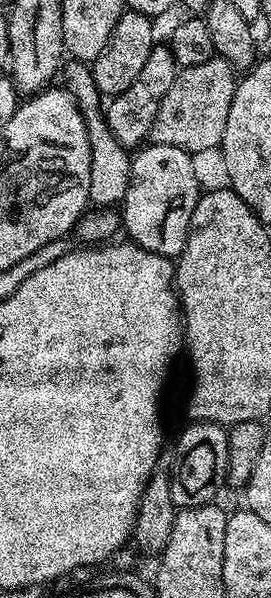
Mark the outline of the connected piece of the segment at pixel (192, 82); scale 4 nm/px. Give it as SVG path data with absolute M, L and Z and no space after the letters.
M213 58L202 62L202 66L180 68L174 86L170 86L166 98L162 98L162 106L158 106L150 133L151 143L178 146L191 153L207 148L219 149L237 83L237 69L227 60Z

